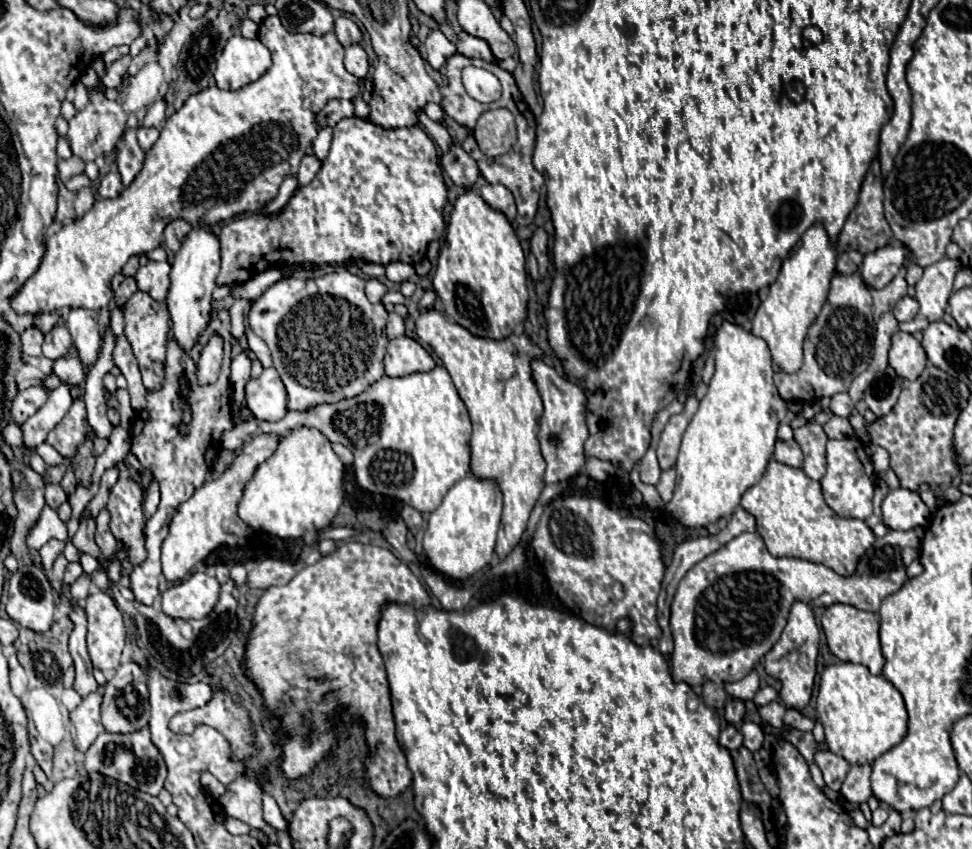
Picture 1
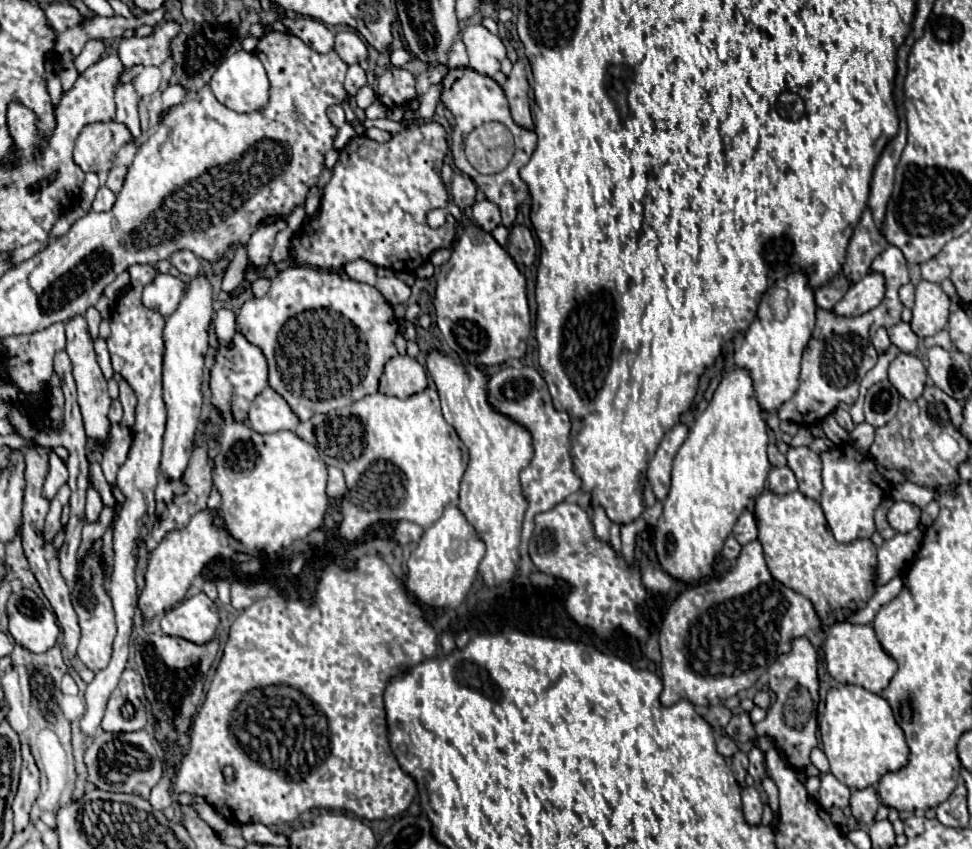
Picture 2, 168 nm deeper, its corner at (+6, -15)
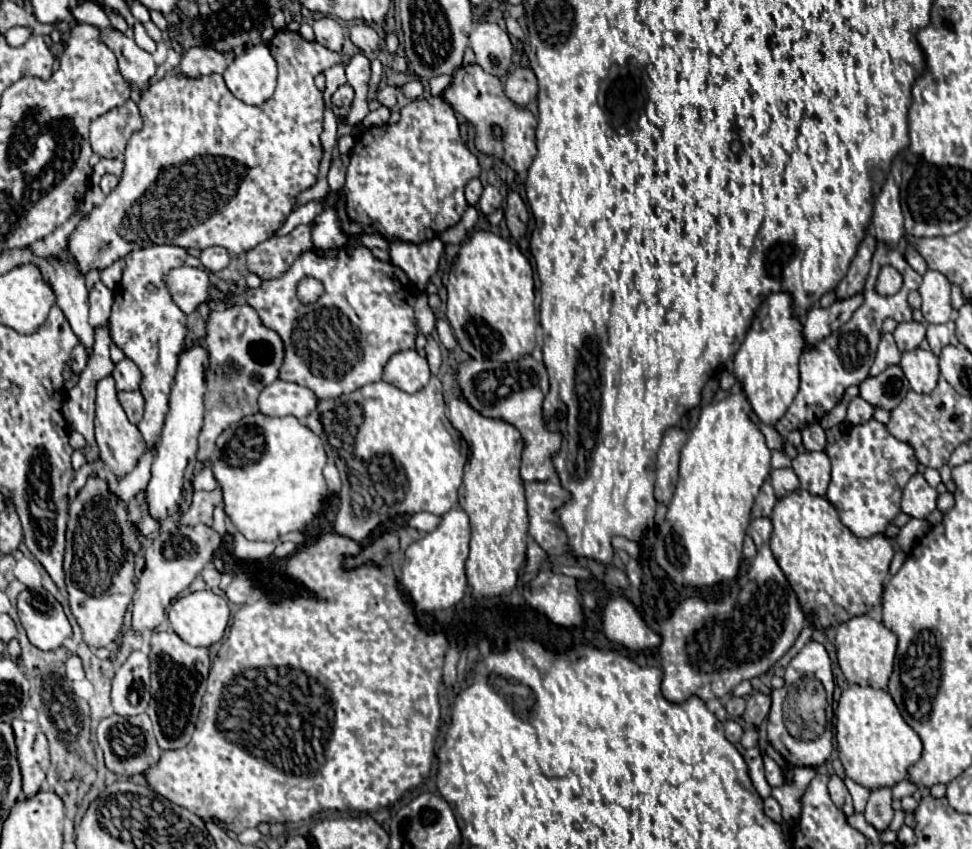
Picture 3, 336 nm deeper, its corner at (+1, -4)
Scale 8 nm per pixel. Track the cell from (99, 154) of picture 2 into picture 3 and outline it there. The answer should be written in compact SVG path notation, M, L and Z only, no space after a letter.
M129 99L127 105L111 109L91 123L89 141L93 153L107 159L121 157L125 151L125 143L139 129L141 129L141 115L137 103Z

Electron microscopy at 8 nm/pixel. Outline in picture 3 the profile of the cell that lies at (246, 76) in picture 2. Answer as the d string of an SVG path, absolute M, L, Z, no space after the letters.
M259 43L237 55L223 73L227 89L247 105L263 105L275 91L277 65L269 47Z

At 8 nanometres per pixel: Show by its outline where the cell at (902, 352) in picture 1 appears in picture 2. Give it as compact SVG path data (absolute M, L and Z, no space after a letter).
M898 354L888 370L888 380L906 400L918 400L924 392L928 374L922 360L914 354Z

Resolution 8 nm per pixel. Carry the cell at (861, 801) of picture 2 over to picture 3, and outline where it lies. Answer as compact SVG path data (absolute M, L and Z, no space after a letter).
M877 787L871 789L867 807L865 807L865 819L877 829L877 831L885 831L889 821L893 817L893 809L891 809L891 789L889 787Z

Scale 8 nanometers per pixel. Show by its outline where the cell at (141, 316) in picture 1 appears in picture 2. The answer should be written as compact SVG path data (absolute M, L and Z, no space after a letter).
M134 264L128 268L130 272L130 290L116 300L114 312L110 316L110 336L106 340L112 366L118 368L122 378L132 386L136 392L138 404L136 404L136 422L132 426L132 446L128 450L126 462L120 466L116 474L116 486L124 494L124 502L120 504L120 514L114 524L114 566L112 566L112 578L110 578L110 596L116 610L116 638L114 638L114 652L112 660L106 668L98 670L94 680L86 688L86 714L80 722L80 728L90 738L94 736L96 728L102 722L106 702L110 698L110 692L118 686L120 674L126 668L128 656L130 656L130 638L132 638L132 618L136 612L136 600L138 600L138 588L136 588L136 560L138 560L138 542L140 542L140 528L148 522L148 510L154 510L154 488L158 484L158 464L162 456L162 434L166 424L166 408L162 400L162 330L166 324L166 318L160 312L154 312L142 304L142 290L146 284L150 284L158 270L150 264Z

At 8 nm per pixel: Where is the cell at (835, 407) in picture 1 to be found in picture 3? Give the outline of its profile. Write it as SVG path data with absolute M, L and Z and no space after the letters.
M855 397L849 405L847 405L847 423L849 425L861 425L865 421L869 421L873 417L873 407L863 401L861 397Z

